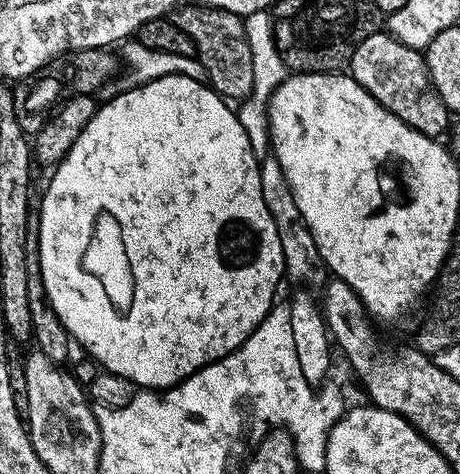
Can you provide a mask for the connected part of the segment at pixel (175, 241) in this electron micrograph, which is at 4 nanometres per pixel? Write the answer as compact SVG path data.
M164 76L118 91L104 102L91 122L83 126L83 134L75 138L75 146L52 169L53 177L41 196L38 252L43 290L70 337L76 343L78 340L86 354L98 360L104 371L127 378L141 390L173 388L191 378L191 374L234 352L257 329L259 322L263 322L278 299L277 287L285 276L283 246L279 243L279 230L275 230L275 218L271 218L271 210L263 202L263 186L259 186L261 165L252 152L247 132L240 124L238 113L208 83L186 76Z

